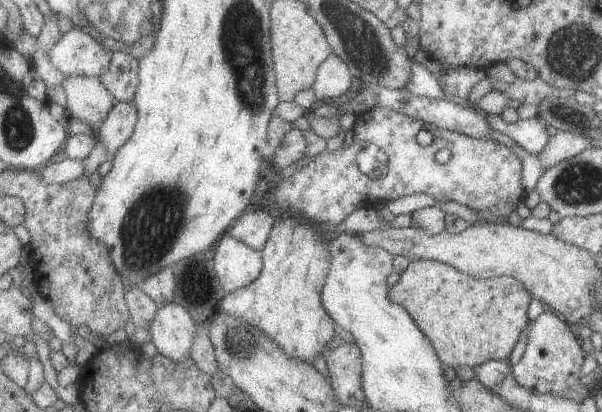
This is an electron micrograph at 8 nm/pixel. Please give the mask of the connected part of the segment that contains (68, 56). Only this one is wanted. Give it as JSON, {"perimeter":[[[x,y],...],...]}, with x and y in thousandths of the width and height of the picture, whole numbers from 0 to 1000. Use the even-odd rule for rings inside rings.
{"perimeter":[[[125,66],[81,124],[80,143],[111,184],[169,187],[186,160],[189,119]]]}

